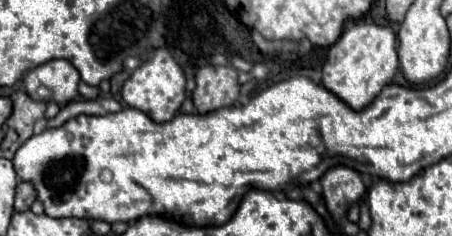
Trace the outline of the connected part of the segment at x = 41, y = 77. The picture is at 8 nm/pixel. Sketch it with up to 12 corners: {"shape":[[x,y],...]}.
{"shape":[[66,59],[48,61],[24,75],[26,93],[50,87],[62,107],[78,97],[80,73]]}

